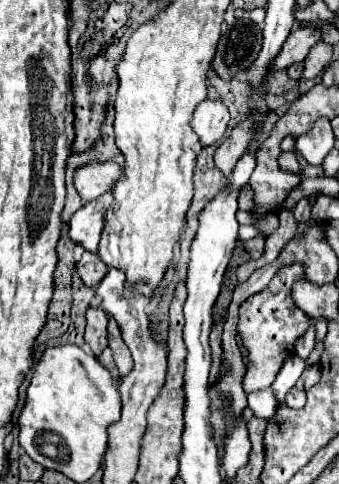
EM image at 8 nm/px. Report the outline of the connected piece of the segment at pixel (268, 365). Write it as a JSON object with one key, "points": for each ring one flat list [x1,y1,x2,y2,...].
{"points":[[301,265,283,267,263,291,251,295,239,307,237,333,243,341,243,347,247,349,247,359,249,359,243,380,243,389,247,394,267,389,275,381,275,375,279,373,285,359,289,359,295,353,293,349,295,341,309,327,305,313,299,307,295,307,291,299,291,285,299,281,299,277,305,277]]}

